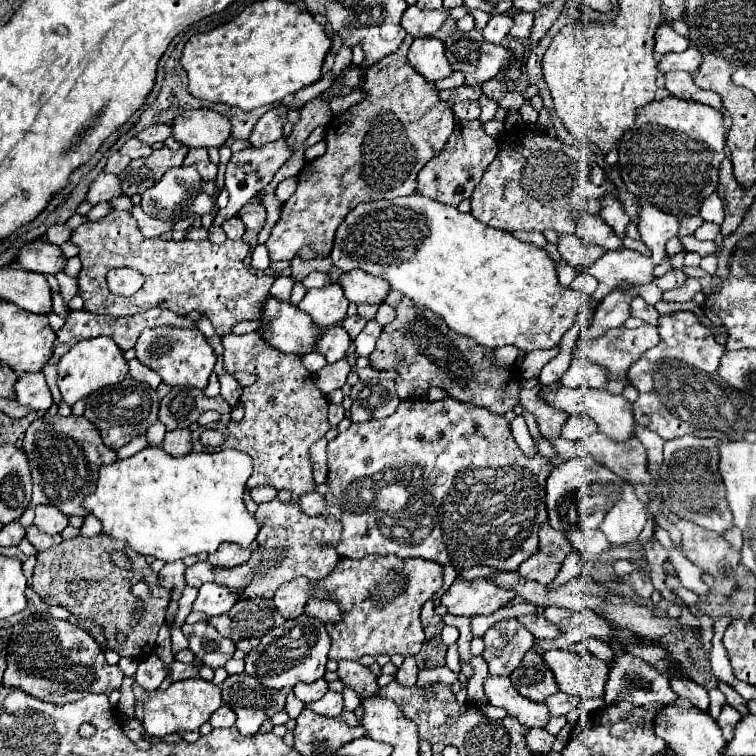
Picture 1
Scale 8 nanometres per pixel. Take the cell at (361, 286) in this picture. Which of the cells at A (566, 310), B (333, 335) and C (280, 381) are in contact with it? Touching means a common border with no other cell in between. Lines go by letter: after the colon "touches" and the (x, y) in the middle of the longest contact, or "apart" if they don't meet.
A: touches (371, 274)
B: apart
C: apart

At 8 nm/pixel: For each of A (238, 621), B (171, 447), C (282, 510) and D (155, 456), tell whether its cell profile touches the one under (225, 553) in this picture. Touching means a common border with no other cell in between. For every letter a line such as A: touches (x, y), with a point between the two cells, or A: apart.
A: apart
B: apart
C: touches (237, 565)
D: touches (232, 542)

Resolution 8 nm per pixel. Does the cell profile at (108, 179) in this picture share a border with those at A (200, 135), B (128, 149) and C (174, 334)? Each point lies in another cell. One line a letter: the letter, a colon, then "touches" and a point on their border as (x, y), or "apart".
A: apart
B: apart
C: apart

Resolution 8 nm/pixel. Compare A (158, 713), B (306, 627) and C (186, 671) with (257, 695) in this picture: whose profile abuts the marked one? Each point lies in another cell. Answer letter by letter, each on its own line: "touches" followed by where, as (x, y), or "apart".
A: touches (221, 695)
B: touches (263, 683)
C: apart

